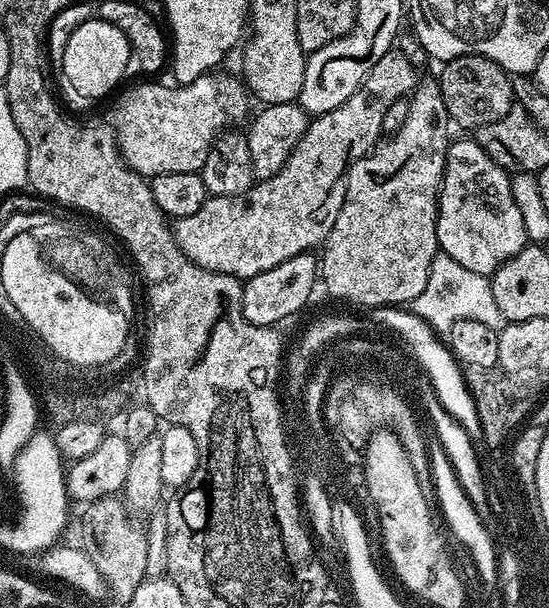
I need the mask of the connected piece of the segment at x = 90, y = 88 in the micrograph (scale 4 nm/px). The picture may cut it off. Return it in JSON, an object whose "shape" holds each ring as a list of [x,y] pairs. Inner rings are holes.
{"shape":[[[94,18],[83,22],[83,26],[75,29],[67,38],[59,72],[65,75],[65,80],[73,87],[75,95],[82,96],[85,100],[101,100],[121,79],[126,79],[128,61],[127,34],[123,34],[123,30],[111,22]]]}

